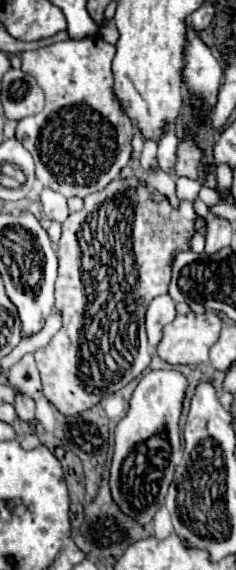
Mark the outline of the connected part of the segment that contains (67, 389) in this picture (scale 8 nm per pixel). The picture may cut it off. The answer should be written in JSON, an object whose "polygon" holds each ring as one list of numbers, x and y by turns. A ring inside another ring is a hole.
{"polygon":[[116,178,106,188,86,196,84,208,66,218,58,244,60,268,54,306,62,316,62,328,34,354,42,376,44,396,64,416,74,416,92,408,104,396,122,390,148,368,152,348,146,338,144,314,152,298,166,294,174,254,178,250,190,250,190,240,196,234,196,218,198,214,190,200,180,200,176,208,168,198,156,202,152,192,138,178],[96,260,102,260,102,266,96,268]]}

